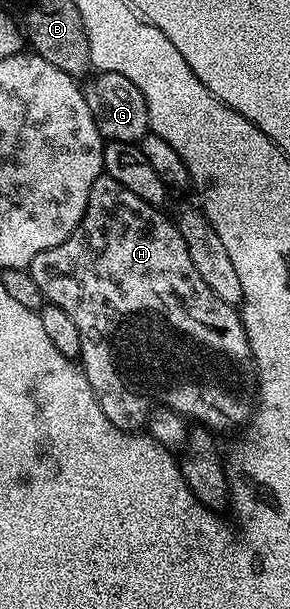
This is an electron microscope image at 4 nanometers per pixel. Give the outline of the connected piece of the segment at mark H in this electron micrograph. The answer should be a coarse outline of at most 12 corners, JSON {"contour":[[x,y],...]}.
{"contour":[[108,174],[33,280],[105,416],[250,423],[240,311]]}

